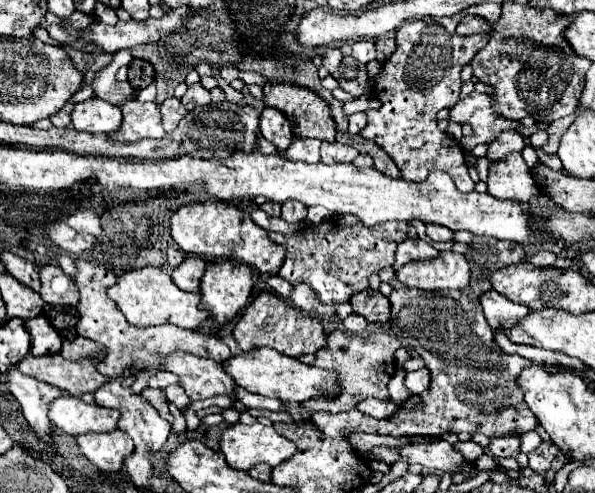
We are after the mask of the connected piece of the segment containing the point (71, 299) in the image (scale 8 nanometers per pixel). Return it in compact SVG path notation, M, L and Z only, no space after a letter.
M43 266L41 272L41 290L39 296L49 306L75 306L79 300L79 292L75 282L63 274L59 266Z

